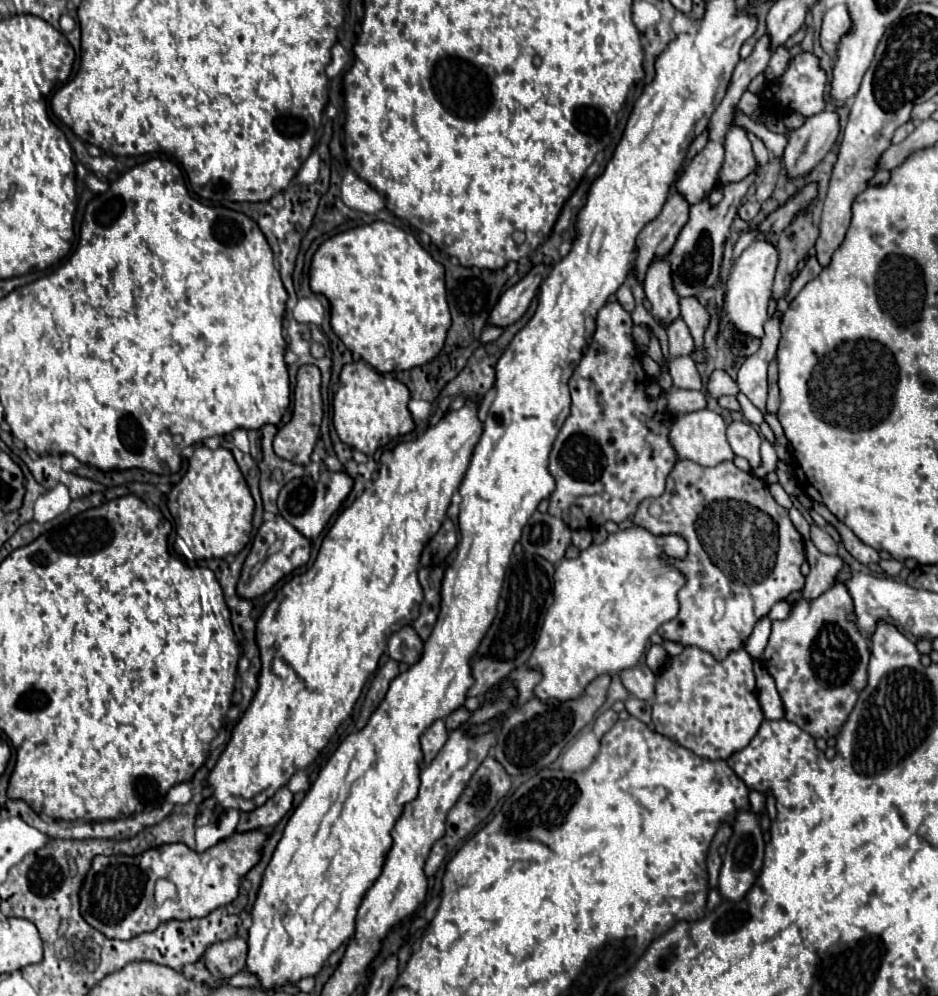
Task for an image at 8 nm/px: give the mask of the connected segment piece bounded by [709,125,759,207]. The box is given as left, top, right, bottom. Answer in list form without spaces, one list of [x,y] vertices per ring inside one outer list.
[[[739,125],[729,127],[727,135],[725,135],[725,159],[719,171],[719,179],[717,179],[717,187],[713,187],[713,191],[709,193],[709,203],[711,207],[715,207],[723,193],[721,187],[741,181],[751,173],[759,173],[759,163],[753,157],[753,149],[751,149],[751,141],[745,135],[745,129]]]

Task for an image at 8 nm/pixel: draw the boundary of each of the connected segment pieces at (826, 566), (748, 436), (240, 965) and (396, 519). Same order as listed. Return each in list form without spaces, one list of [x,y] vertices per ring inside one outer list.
[[[811,541],[805,543],[805,557],[807,557],[807,563],[811,567],[811,573],[807,575],[807,581],[803,587],[803,597],[815,599],[833,585],[833,579],[841,571],[843,561],[839,559],[839,555],[821,553]]]
[[[733,421],[727,427],[727,441],[729,441],[735,455],[745,457],[751,463],[751,469],[759,467],[759,463],[761,463],[761,457],[759,457],[761,437],[755,427],[751,427],[745,421]]]
[[[231,937],[223,943],[215,943],[205,953],[205,965],[209,973],[217,979],[231,979],[245,969],[247,961],[247,941],[241,937]]]
[[[467,401],[461,409],[447,411],[437,425],[427,427],[421,437],[397,443],[393,449],[383,451],[379,477],[339,513],[321,543],[313,569],[295,575],[285,583],[261,613],[257,621],[257,645],[261,653],[261,673],[257,677],[259,687],[209,775],[217,807],[223,807],[225,811],[229,807],[253,811],[283,787],[293,773],[309,767],[329,743],[341,721],[351,713],[363,685],[377,669],[379,657],[387,649],[389,635],[413,623],[419,615],[419,557],[429,537],[439,531],[451,495],[457,491],[469,467],[473,449],[483,433],[477,409],[477,401]]]

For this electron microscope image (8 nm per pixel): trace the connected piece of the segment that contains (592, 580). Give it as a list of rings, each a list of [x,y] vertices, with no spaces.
[[[637,525],[609,533],[603,543],[591,543],[575,559],[563,559],[555,569],[555,601],[545,615],[541,637],[527,661],[531,669],[539,669],[543,673],[541,683],[535,687],[535,697],[559,701],[575,699],[597,675],[635,667],[649,637],[659,629],[659,625],[671,621],[679,611],[677,591],[685,585],[685,575],[669,563],[669,559],[685,557],[687,541],[681,535],[655,535]]]

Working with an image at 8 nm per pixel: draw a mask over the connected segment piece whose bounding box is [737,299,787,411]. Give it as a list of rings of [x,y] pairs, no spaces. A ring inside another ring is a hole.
[[[781,299],[777,303],[777,313],[765,323],[765,335],[761,339],[761,347],[757,349],[757,353],[753,353],[751,357],[747,357],[737,373],[737,387],[741,393],[745,393],[749,397],[749,401],[765,411],[765,401],[767,401],[767,369],[771,359],[775,357],[777,351],[777,343],[779,343],[779,323],[781,323],[781,315],[787,309],[787,301]]]

